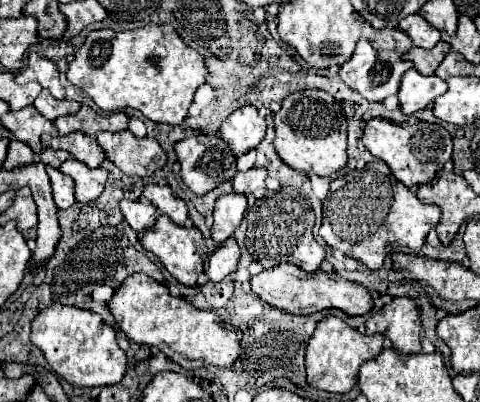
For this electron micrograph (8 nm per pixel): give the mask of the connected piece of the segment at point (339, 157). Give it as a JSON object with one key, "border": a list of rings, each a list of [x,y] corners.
{"border":[[[306,89],[292,93],[282,101],[282,109],[274,115],[276,139],[274,147],[280,159],[296,171],[312,171],[316,175],[330,175],[342,169],[346,155],[346,117],[342,105],[322,89]]]}

